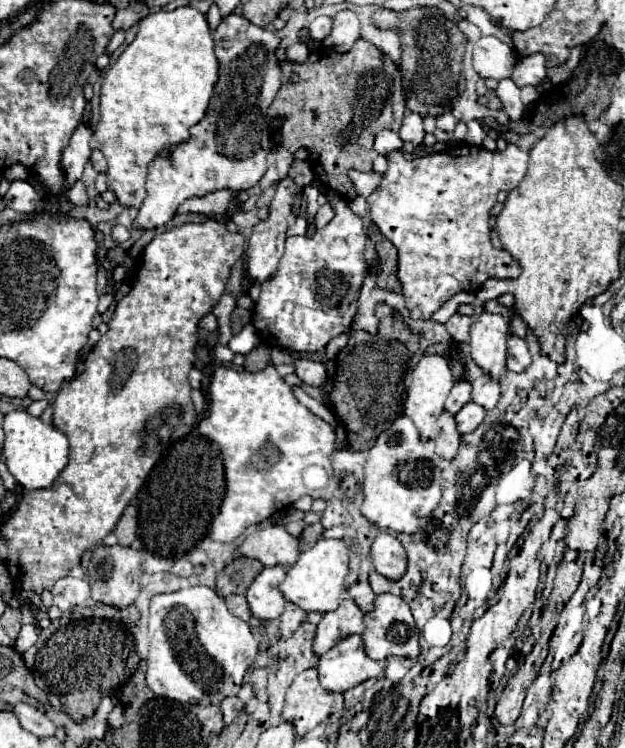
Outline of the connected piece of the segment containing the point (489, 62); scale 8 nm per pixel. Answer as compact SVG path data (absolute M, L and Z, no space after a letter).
M483 36L473 48L473 68L481 78L503 80L509 78L517 64L517 52L513 46L501 42L495 36Z

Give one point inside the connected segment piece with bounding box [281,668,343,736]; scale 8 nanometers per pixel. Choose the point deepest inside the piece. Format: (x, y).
(307, 703)

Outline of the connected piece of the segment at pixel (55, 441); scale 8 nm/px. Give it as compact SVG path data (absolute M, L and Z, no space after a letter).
M13 410L5 416L3 422L3 458L9 472L25 490L49 488L59 472L67 466L69 460L69 440L55 426L43 424L39 418L31 416L27 410Z

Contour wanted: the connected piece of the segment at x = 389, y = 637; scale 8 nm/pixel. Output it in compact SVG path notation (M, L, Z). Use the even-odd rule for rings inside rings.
M379 594L375 598L373 612L365 614L363 644L365 652L373 660L385 660L389 656L405 656L405 658L419 656L419 630L411 616L411 608L403 598L397 598L393 594Z

